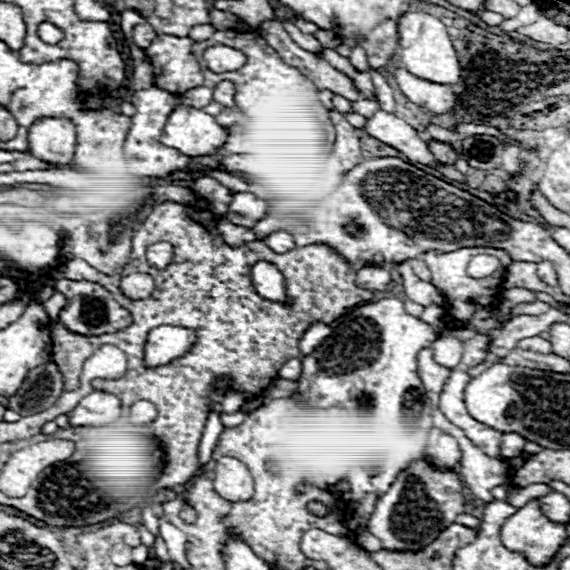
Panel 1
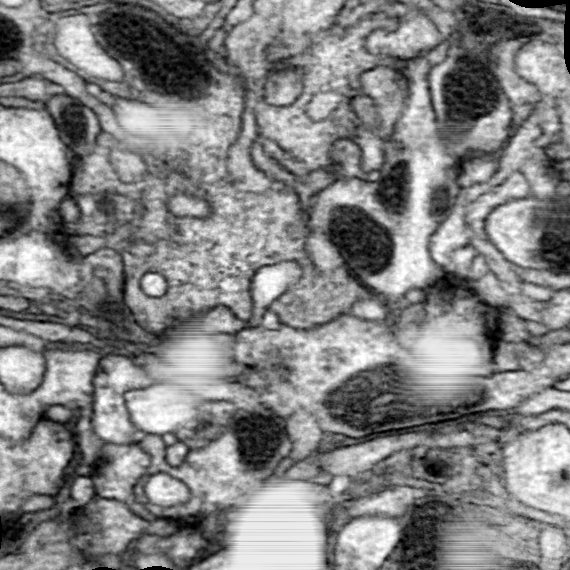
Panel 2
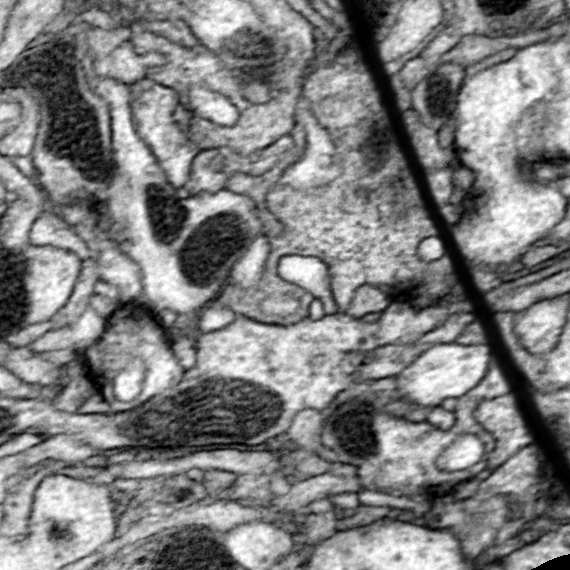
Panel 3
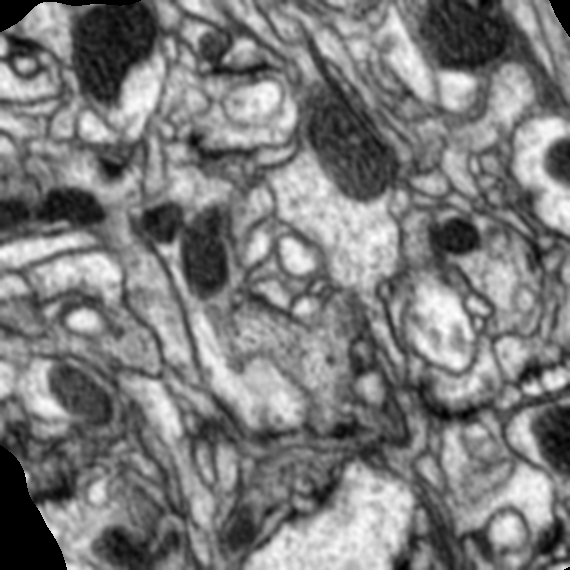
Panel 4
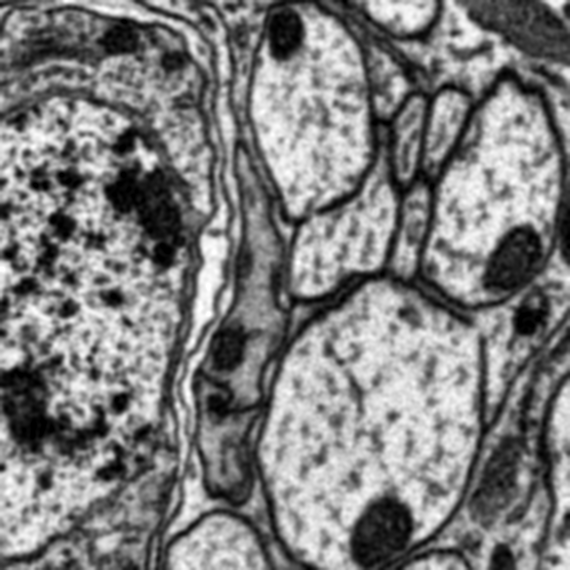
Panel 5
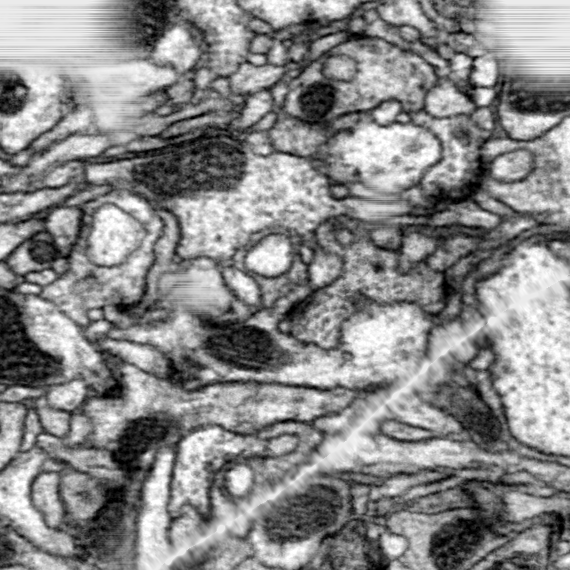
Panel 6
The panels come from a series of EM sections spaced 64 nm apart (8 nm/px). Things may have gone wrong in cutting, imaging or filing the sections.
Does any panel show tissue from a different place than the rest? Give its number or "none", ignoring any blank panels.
5

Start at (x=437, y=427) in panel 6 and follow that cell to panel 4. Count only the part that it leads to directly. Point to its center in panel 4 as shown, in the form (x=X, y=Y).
(x=227, y=471)

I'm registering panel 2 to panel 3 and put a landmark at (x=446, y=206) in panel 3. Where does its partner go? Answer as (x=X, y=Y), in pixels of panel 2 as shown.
(x=91, y=236)

